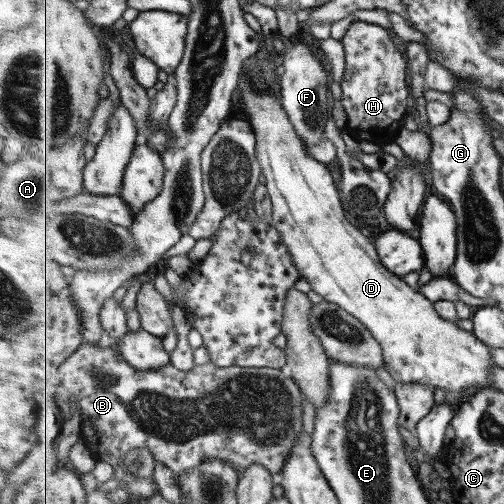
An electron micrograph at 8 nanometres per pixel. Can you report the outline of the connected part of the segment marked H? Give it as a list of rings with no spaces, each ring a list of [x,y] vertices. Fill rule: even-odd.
[[[353,21],[341,40],[345,52],[345,71],[341,82],[341,103],[347,114],[345,129],[348,134],[357,141],[373,142],[380,148],[389,142],[395,142],[395,136],[403,128],[404,119],[409,114],[407,108],[410,87],[407,86],[408,64],[403,59],[403,53],[399,52],[389,36],[389,32],[378,26],[364,21]]]

